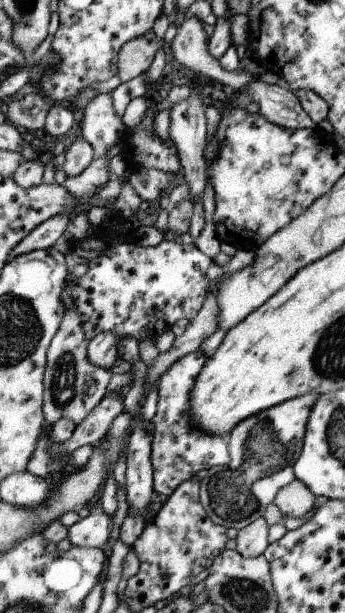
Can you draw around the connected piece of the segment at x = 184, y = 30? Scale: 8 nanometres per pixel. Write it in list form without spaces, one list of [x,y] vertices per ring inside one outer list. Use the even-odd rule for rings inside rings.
[[[196,16],[187,18],[175,34],[174,39],[170,42],[168,47],[170,52],[173,53],[175,60],[179,62],[184,68],[188,68],[190,72],[195,72],[196,76],[208,76],[208,78],[217,81],[222,85],[228,85],[230,88],[238,89],[250,83],[251,74],[246,70],[226,71],[220,67],[221,60],[214,59],[208,52],[208,35],[209,29],[206,27],[202,20]]]

